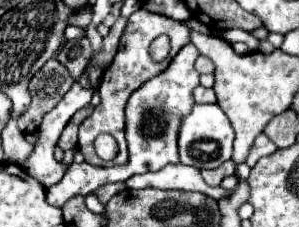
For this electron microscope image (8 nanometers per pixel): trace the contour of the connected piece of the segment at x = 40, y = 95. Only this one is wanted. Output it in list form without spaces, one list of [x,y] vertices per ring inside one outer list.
[[[49,59],[29,83],[33,101],[29,109],[19,117],[19,129],[23,133],[37,131],[43,115],[63,99],[63,95],[73,87],[73,83],[75,79],[69,77],[67,69],[57,59]]]

